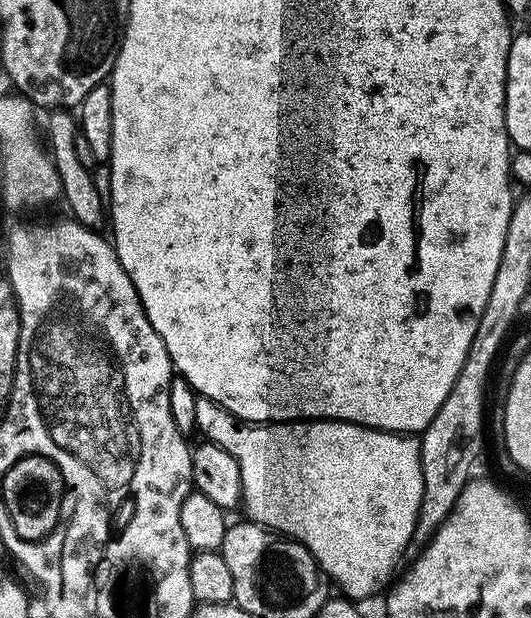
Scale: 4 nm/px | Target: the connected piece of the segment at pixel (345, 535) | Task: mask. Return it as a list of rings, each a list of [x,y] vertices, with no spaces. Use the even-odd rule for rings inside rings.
[[[203,398],[196,401],[194,418],[198,432],[204,435],[201,437],[222,446],[238,464],[242,508],[248,511],[247,519],[251,523],[262,524],[303,547],[305,544],[307,555],[312,555],[321,573],[353,602],[370,599],[393,579],[392,571],[400,555],[407,550],[408,543],[413,543],[424,497],[420,441],[415,435],[381,432],[379,428],[365,428],[363,424],[342,420],[269,422],[253,426],[218,406],[218,402]]]

